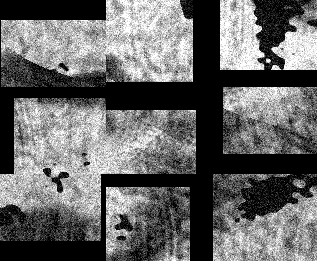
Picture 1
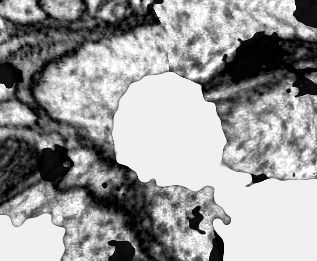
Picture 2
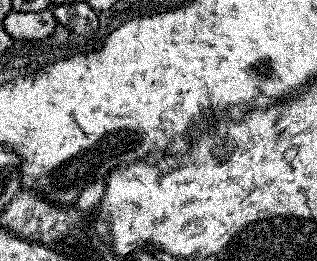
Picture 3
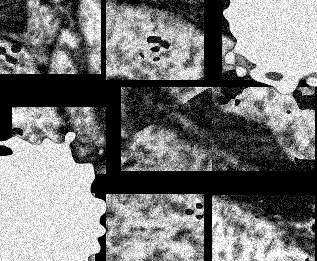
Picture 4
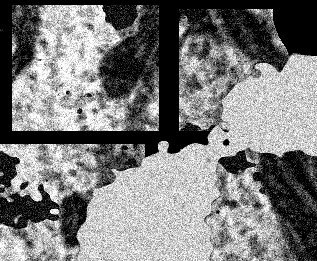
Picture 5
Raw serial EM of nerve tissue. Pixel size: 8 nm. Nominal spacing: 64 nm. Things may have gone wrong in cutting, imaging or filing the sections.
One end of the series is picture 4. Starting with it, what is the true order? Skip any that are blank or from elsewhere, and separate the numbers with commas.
4, 2, 1, 5, 3

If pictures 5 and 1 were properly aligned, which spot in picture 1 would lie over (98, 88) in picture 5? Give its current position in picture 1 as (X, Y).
(189, 122)

